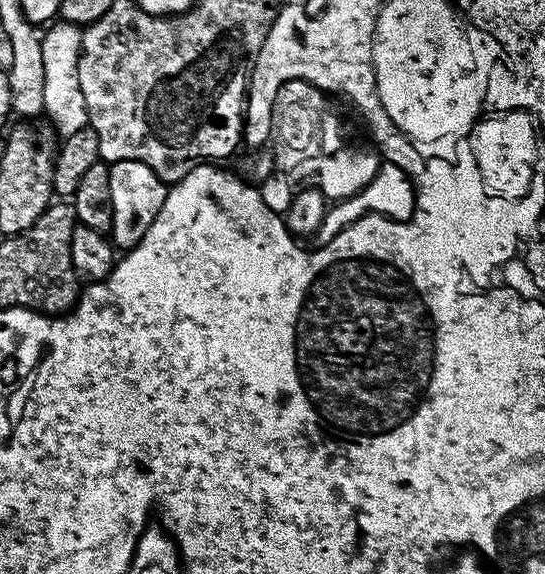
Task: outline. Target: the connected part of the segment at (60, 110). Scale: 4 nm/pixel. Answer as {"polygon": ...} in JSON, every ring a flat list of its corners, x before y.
{"polygon":[[62,20,48,25,46,30,41,44,41,56,45,63,43,108,46,117,51,117,52,124,60,130,60,135,66,136,89,125,85,96,79,87,79,53,83,47,83,36,79,26]]}

